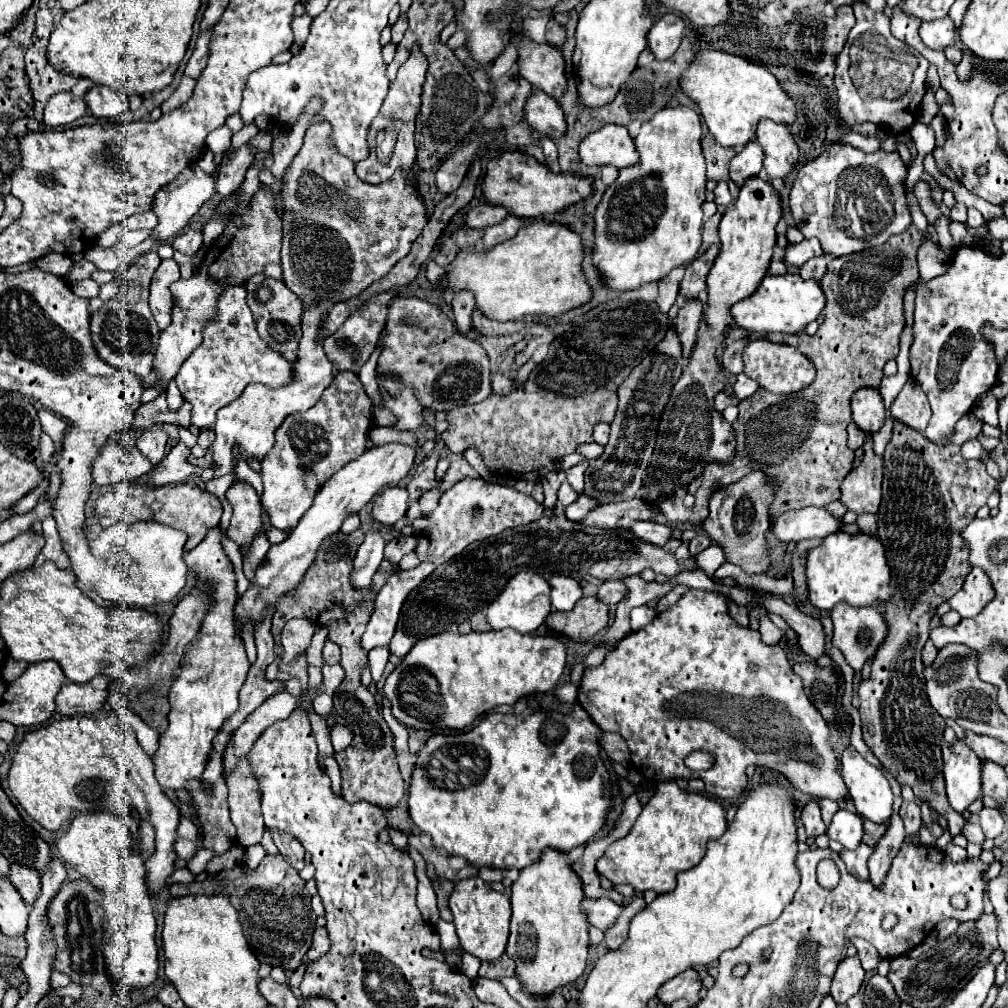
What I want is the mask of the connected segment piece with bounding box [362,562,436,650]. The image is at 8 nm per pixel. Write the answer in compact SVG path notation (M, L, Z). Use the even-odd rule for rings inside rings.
M420 562L412 570L398 570L390 580L384 584L382 592L378 592L374 600L374 610L368 622L366 632L362 634L362 648L370 650L376 646L388 646L394 634L400 608L408 596L426 576L434 572L436 564Z

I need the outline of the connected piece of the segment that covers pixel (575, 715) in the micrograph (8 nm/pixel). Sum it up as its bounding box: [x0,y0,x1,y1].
[408,704,612,870]

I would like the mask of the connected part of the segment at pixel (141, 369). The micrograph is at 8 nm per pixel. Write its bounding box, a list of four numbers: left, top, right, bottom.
[90,250,160,378]

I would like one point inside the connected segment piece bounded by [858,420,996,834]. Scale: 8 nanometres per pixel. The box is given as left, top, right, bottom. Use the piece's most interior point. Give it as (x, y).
(929, 561)

